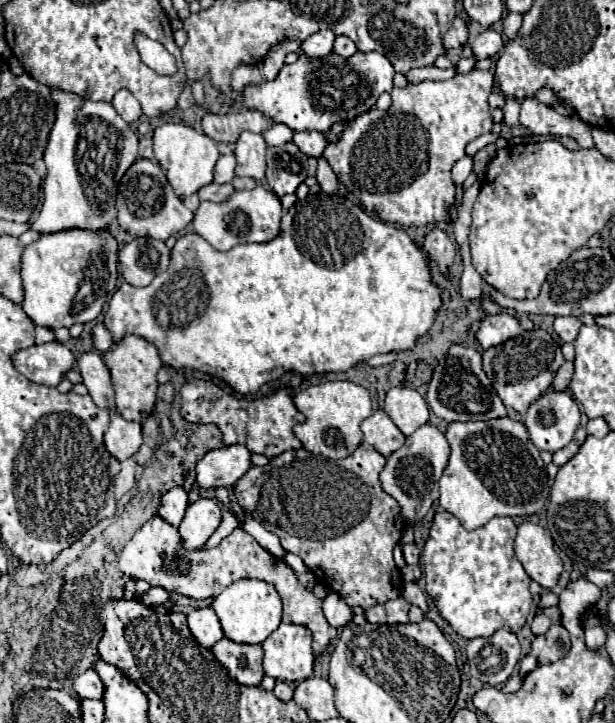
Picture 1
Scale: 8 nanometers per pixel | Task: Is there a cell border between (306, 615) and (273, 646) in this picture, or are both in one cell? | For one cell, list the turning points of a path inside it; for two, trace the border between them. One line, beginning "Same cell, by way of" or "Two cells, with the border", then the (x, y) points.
Two cells, with the border (281, 622), (305, 625), (306, 627), (308, 627), (308, 629), (310, 629), (313, 635), (312, 647), (314, 648), (315, 654), (318, 655)

